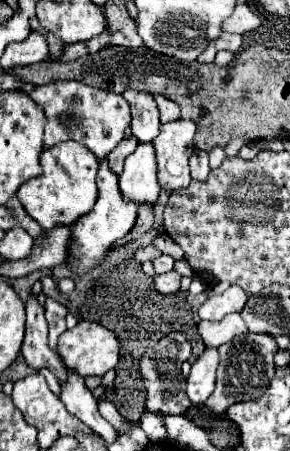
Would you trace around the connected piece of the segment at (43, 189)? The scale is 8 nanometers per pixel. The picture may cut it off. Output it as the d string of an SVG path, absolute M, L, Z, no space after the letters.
M67 140L57 146L45 148L41 154L41 166L43 174L37 178L27 180L19 186L17 198L21 200L27 214L45 230L57 226L57 224L73 224L79 216L89 212L97 200L97 166L99 160L89 148L85 148L81 142Z

